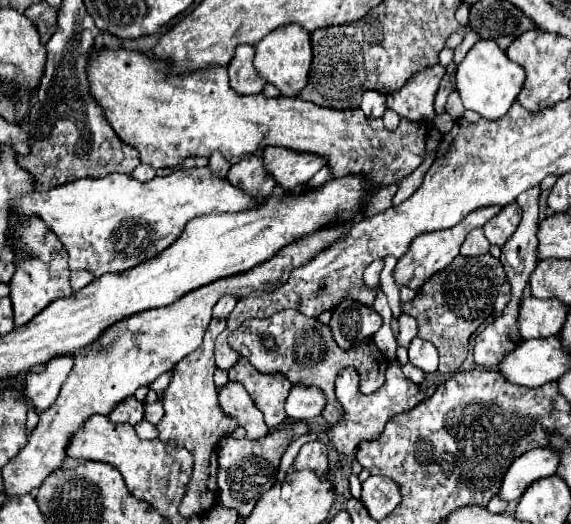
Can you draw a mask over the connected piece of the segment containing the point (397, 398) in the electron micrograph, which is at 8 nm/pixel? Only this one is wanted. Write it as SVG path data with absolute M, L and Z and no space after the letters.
M391 363L389 365L389 373L387 373L387 381L385 385L371 393L371 395L363 395L359 389L357 389L357 371L353 367L347 367L347 369L341 369L339 375L337 375L337 383L335 383L335 391L337 391L337 397L341 401L341 405L345 407L345 419L337 425L333 425L327 435L331 439L331 443L335 445L335 449L339 453L345 453L345 455L351 455L361 441L371 441L371 439L377 439L383 429L385 429L385 423L393 417L393 415L399 415L399 413L405 413L405 411L411 411L411 407L417 407L421 401L425 401L425 391L415 385L413 381L405 379L403 371L401 371L401 365L399 363Z

